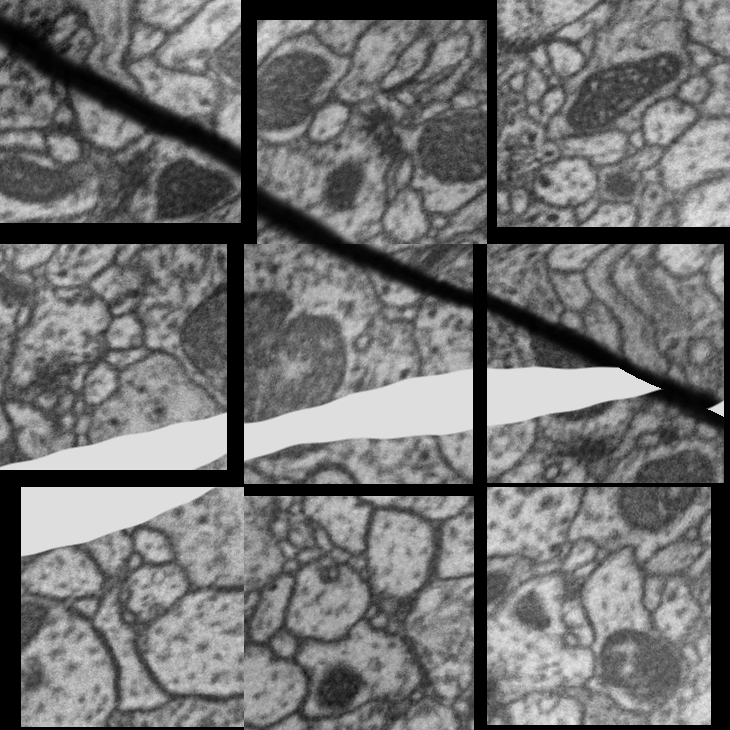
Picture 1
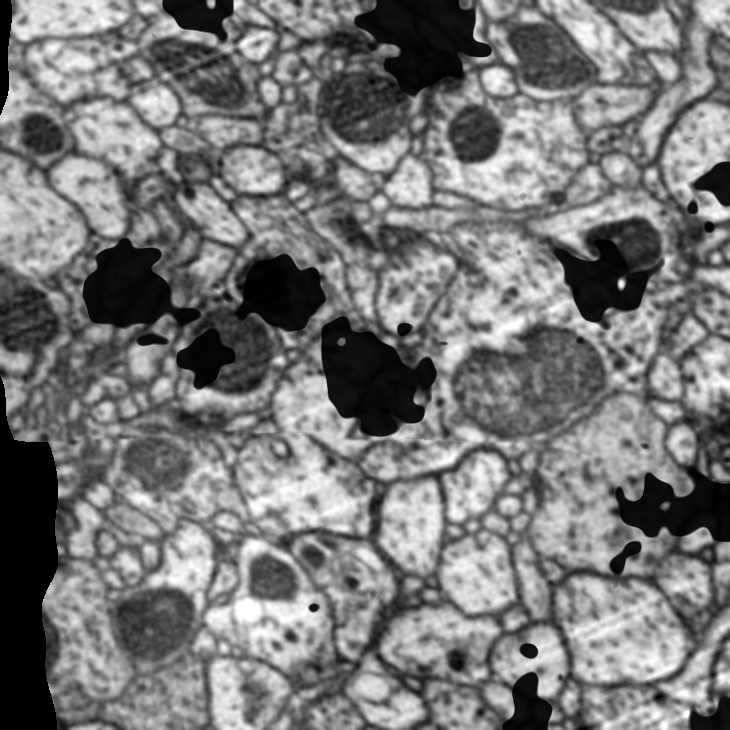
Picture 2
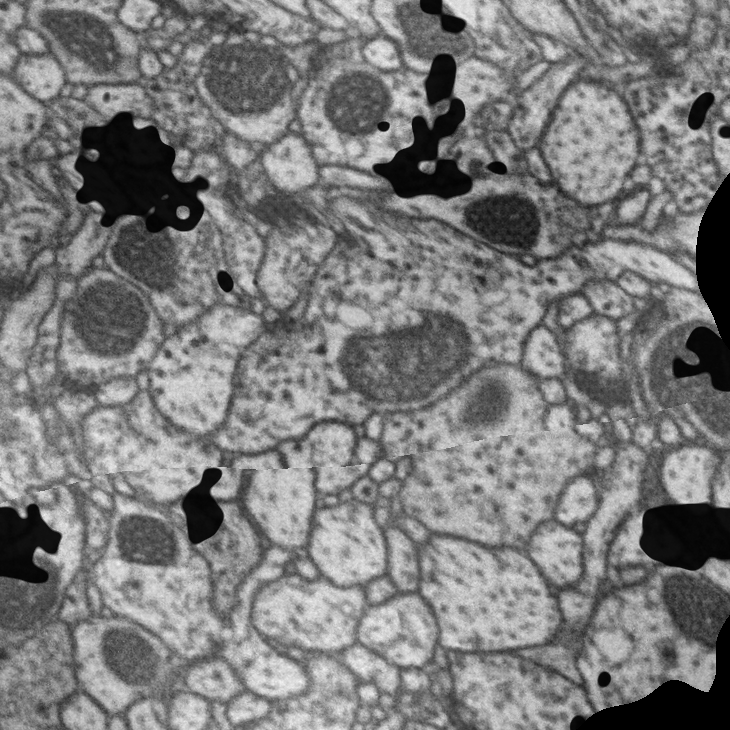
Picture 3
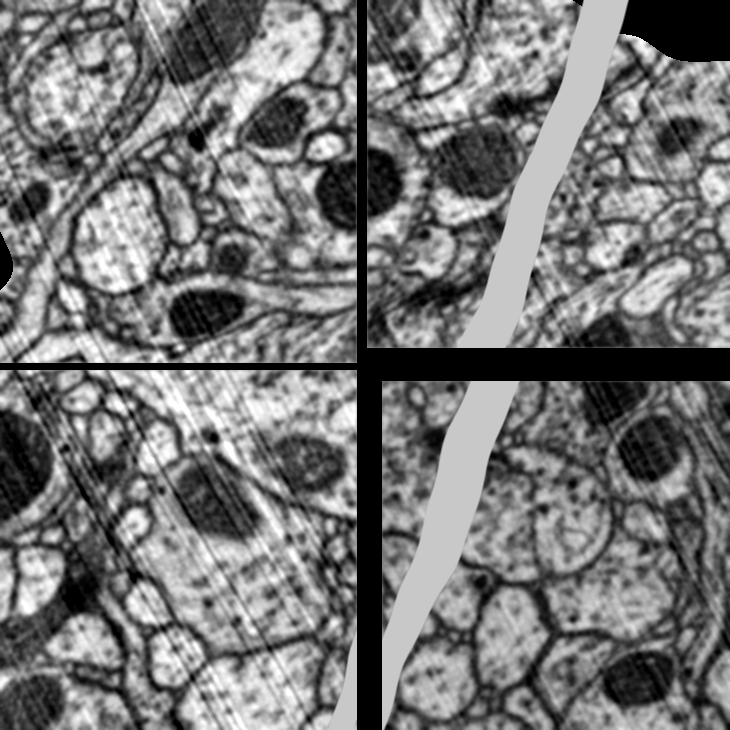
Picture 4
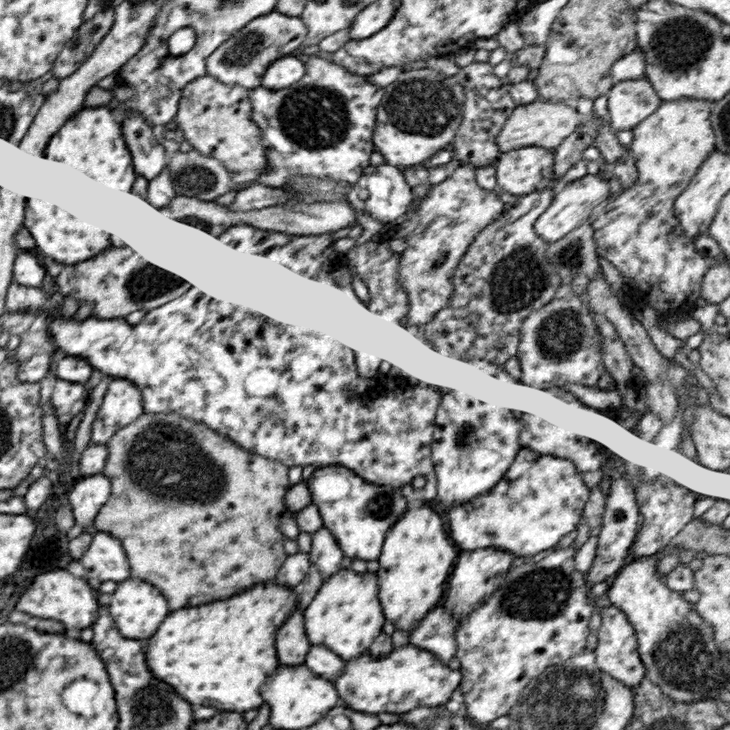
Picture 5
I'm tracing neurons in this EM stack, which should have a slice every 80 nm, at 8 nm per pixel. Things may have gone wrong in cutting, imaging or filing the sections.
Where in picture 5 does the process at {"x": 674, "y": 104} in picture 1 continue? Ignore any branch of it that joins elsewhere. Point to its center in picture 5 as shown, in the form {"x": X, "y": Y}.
{"x": 628, "y": 102}

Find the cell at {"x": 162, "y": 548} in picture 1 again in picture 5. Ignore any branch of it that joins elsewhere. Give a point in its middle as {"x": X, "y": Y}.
{"x": 105, "y": 561}

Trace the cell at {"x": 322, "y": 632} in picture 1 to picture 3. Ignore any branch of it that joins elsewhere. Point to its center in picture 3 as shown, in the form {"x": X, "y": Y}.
{"x": 352, "y": 548}

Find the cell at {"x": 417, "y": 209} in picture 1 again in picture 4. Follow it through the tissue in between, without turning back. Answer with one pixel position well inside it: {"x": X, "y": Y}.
{"x": 429, "y": 251}

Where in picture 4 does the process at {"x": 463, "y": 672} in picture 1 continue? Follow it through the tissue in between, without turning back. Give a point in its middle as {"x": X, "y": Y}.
{"x": 570, "y": 662}

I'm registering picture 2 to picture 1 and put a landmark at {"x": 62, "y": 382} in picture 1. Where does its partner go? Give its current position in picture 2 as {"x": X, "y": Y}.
{"x": 717, "y": 443}

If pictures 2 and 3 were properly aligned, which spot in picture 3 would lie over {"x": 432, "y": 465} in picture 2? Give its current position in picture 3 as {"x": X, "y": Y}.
{"x": 280, "y": 435}

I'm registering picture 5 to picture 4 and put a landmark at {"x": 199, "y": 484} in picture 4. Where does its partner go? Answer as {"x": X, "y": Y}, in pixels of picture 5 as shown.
{"x": 159, "y": 445}

